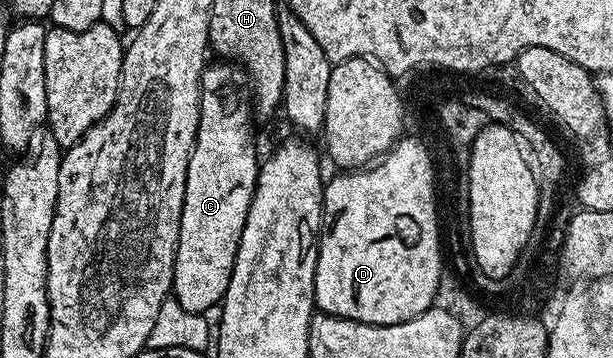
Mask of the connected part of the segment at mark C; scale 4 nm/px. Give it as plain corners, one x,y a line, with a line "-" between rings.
231,63
208,64
203,70
203,78
199,84
199,126
195,132
195,146
189,155
189,167
187,168
187,178
185,179
185,199
183,200
183,210
181,211
181,223
179,224
179,242
175,252
175,270
171,279
173,297
185,308
186,311
193,313
206,314
207,309
214,305
218,306
222,302
225,291
229,287
229,279
233,275
233,263
237,259
237,247
241,243
241,231
245,227
245,219
249,215
249,203
255,190
255,184
259,178
260,158
257,156
257,137
251,134
251,121
253,122
253,113
249,108
248,102
239,98
239,92
244,92
245,77
234,64

